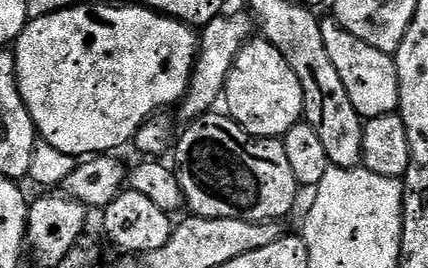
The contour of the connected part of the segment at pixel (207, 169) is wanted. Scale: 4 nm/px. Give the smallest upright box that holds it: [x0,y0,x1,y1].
[172,113,300,223]

